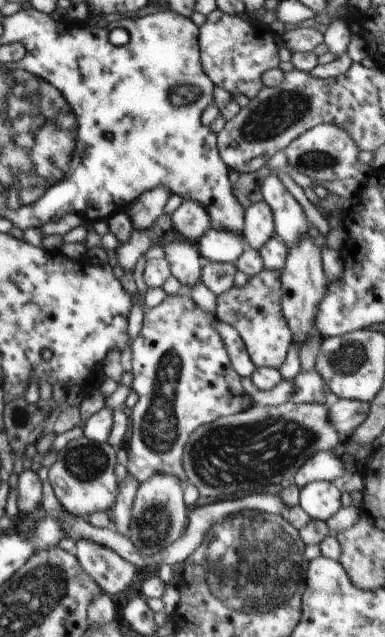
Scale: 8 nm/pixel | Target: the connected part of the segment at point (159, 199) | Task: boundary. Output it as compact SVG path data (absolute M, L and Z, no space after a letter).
M155 187L141 193L130 205L127 215L134 229L149 230L164 214L165 205L171 197L167 187Z

